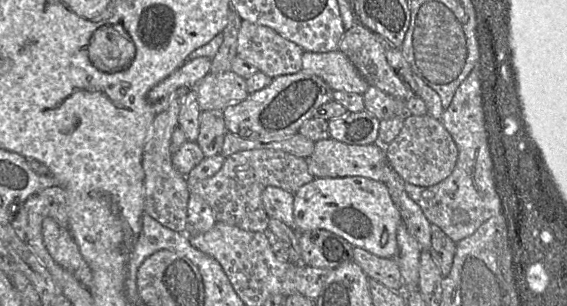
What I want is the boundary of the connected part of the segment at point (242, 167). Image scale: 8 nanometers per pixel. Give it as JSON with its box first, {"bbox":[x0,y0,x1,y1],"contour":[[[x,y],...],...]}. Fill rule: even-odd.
{"bbox":[187,149,314,232],"contour":[[[254,149],[234,153],[226,157],[221,169],[212,177],[203,180],[187,180],[191,193],[201,196],[212,208],[217,222],[224,222],[251,232],[268,232],[269,217],[261,199],[263,190],[268,186],[279,187],[293,195],[305,184],[314,179],[306,158],[273,149]]]}

